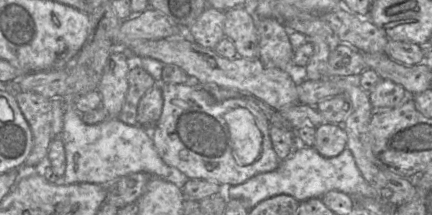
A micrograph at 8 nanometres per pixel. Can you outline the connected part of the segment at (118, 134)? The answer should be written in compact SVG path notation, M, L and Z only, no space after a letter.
M65 104L63 130L60 135L66 155L64 184L105 185L122 176L146 172L173 182L181 188L181 185L189 178L162 160L150 131L142 126L128 125L114 117L108 117L98 124L88 125L83 122L81 115L74 107L67 107Z

